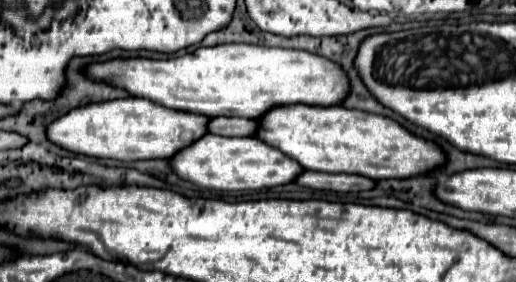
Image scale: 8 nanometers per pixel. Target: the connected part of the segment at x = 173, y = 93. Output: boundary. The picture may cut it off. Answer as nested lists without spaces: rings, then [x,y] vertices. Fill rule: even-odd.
[[[220,44],[214,48],[198,48],[192,54],[184,54],[184,56],[176,56],[176,58],[166,58],[166,60],[148,60],[148,58],[134,58],[134,60],[110,60],[104,64],[92,64],[90,68],[86,68],[86,74],[90,74],[90,78],[100,78],[104,76],[106,82],[114,82],[126,90],[130,90],[132,96],[142,96],[148,98],[152,102],[158,102],[162,106],[174,108],[174,110],[186,110],[186,112],[196,112],[196,114],[204,114],[210,118],[216,116],[240,116],[240,118],[262,118],[270,108],[274,106],[292,106],[292,104],[308,104],[308,106],[340,106],[348,94],[350,94],[350,78],[346,76],[346,72],[342,70],[342,66],[338,62],[332,62],[324,56],[318,54],[310,54],[306,50],[288,50],[288,48],[266,48],[266,46],[256,46],[256,44]]]

